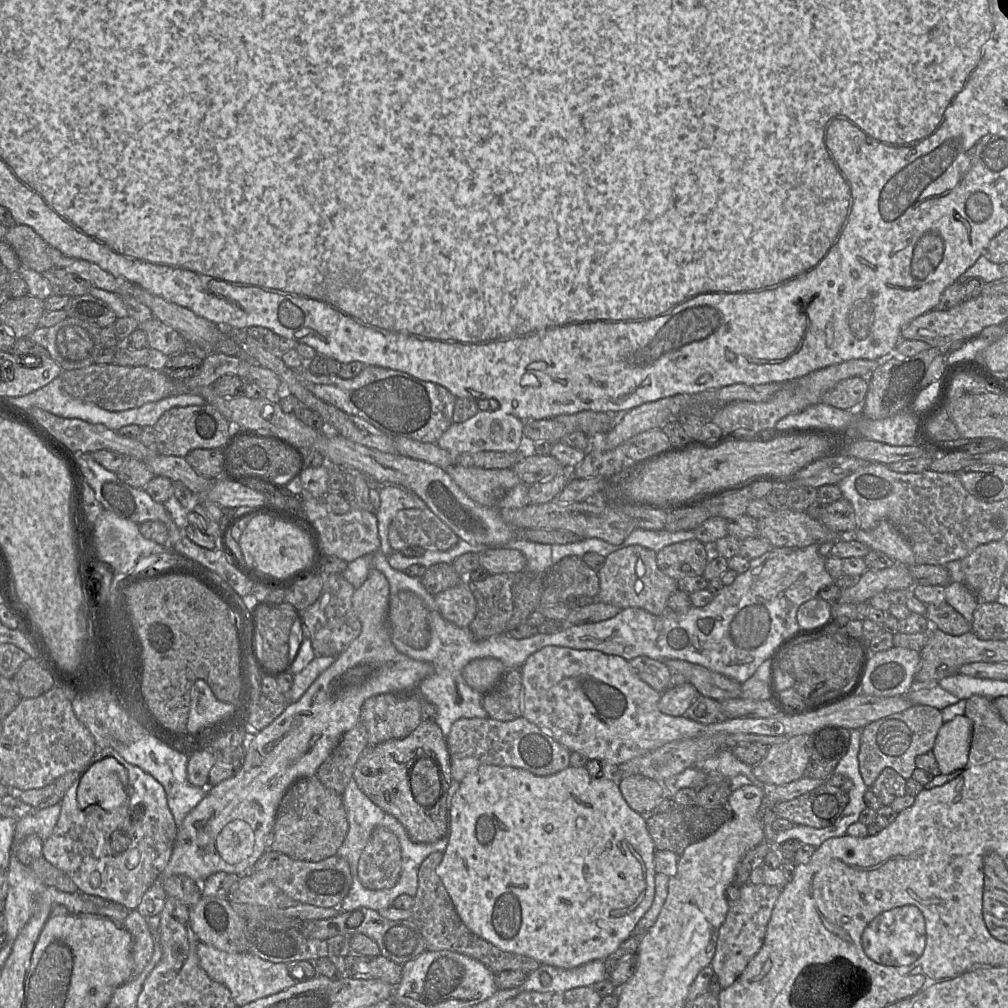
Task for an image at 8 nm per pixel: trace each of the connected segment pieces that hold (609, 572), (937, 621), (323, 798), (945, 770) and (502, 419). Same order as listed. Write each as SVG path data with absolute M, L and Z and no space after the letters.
M630 545L606 556L603 566L597 572L600 588L596 600L620 609L641 608L654 615L668 611L667 600L678 589L677 581L658 568L656 553L640 545Z
M947 602L927 604L926 609L926 618L933 628L954 636L971 631L971 623Z
M317 775L295 781L282 797L277 809L268 850L310 862L336 855L349 829L342 797L323 785Z
M959 715L940 727L933 753L941 774L950 774L965 767L972 737L972 720Z
M501 408L493 411L479 410L464 422L453 422L436 444L454 454L477 451L521 451L524 448L524 424L524 421L504 412Z

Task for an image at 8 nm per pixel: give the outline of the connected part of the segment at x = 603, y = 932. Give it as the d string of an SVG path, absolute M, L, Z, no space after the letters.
M480 766L460 782L450 806L450 823L450 839L436 872L463 923L473 933L503 951L526 955L541 964L564 969L576 968L593 960L604 960L632 935L638 921L653 903L656 848L648 831L646 816L631 809L618 783L591 776L585 766L569 766L548 776L537 776L516 767Z

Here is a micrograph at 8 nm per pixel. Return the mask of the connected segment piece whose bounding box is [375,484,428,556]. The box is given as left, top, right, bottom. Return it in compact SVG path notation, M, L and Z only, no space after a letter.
M380 485L380 508L375 512L378 521L380 551L386 556L391 555L392 549L388 540L388 529L398 511L403 509L428 509L426 503L413 492L396 485Z

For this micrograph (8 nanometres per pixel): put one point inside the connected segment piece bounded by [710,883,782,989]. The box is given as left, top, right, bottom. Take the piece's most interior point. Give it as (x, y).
(741, 935)

